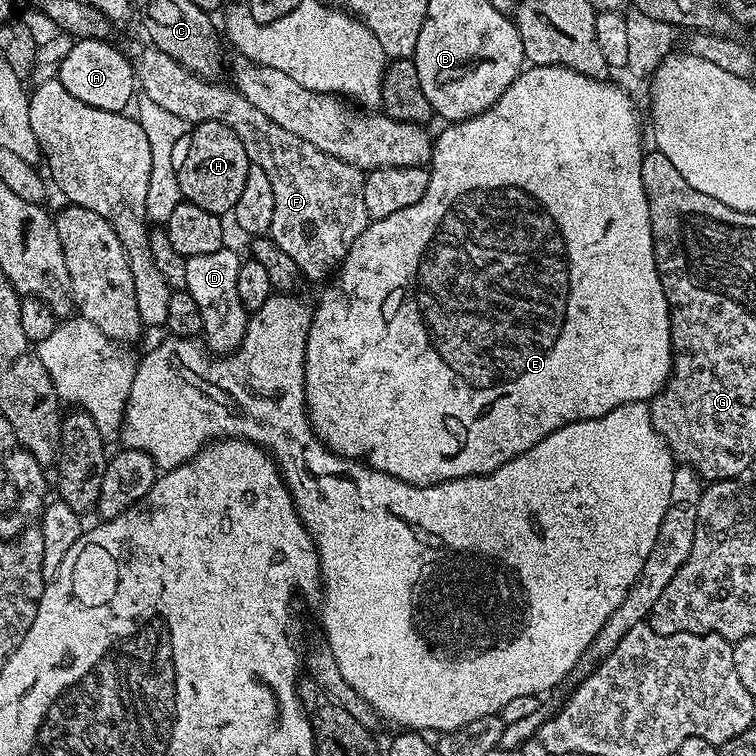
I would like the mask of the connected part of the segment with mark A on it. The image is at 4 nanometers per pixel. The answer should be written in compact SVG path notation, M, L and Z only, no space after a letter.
M104 38L77 39L72 45L70 54L62 58L58 79L70 94L84 102L86 106L123 113L132 100L132 91L135 93L138 88L136 73L127 55L106 41Z

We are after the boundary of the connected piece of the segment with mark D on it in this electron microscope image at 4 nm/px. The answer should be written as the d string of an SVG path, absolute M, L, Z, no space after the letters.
M231 246L214 250L214 254L198 254L186 259L186 291L194 298L194 302L198 302L204 327L202 340L212 354L224 354L235 349L246 334L250 314L242 306L242 298L238 298L241 259L241 253L236 253Z

